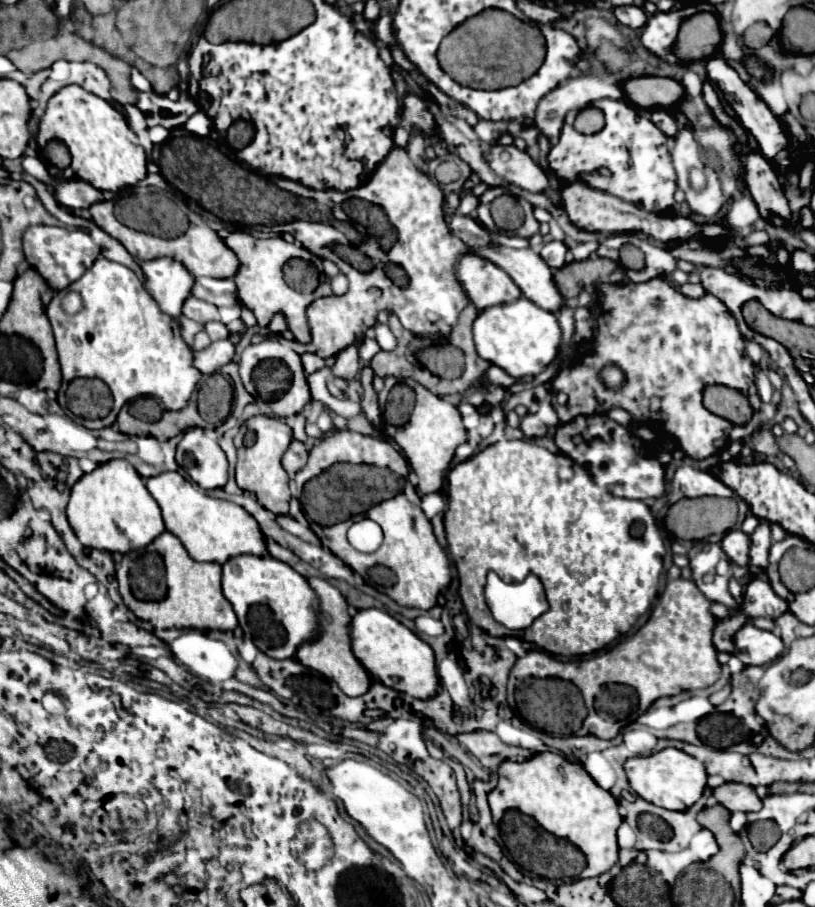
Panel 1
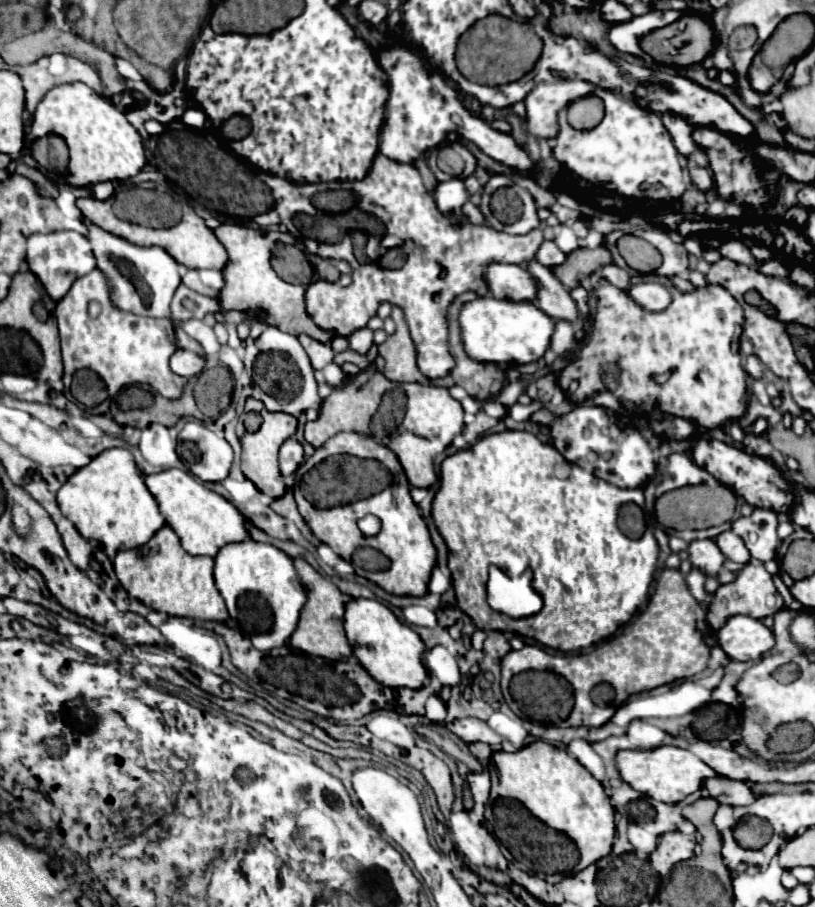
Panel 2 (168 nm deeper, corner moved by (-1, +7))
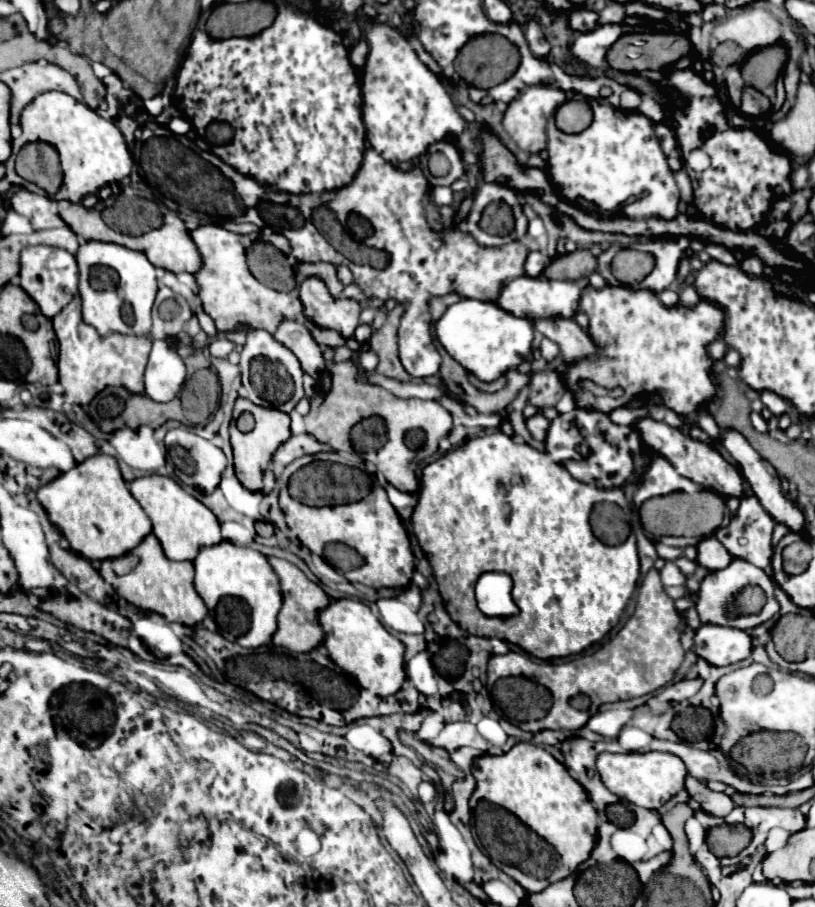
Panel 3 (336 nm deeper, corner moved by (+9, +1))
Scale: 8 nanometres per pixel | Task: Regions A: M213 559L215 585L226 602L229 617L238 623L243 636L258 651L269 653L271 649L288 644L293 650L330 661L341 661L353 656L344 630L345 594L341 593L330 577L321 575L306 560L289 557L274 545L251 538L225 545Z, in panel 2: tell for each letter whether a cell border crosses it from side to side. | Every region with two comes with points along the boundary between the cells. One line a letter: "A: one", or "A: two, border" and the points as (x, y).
A: two, border (293, 558), (293, 567), (306, 593), (306, 600), (288, 644)

